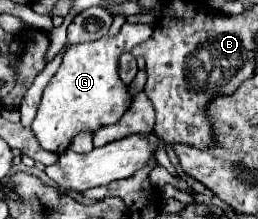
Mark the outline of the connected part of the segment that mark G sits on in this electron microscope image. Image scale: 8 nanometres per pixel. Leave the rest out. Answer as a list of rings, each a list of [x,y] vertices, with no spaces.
[[[125,22],[119,34],[113,38],[67,46],[59,70],[53,74],[53,78],[43,90],[43,98],[31,126],[41,148],[53,154],[61,154],[71,146],[77,134],[97,132],[101,126],[109,126],[123,118],[125,110],[131,106],[133,96],[129,92],[129,86],[119,76],[119,56],[149,40],[151,34],[153,26],[149,24]]]

